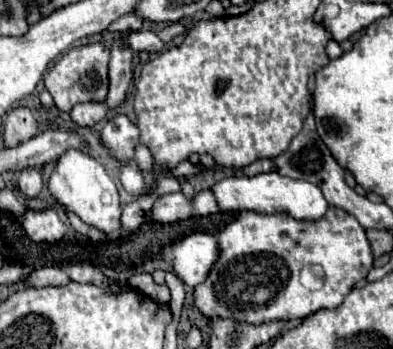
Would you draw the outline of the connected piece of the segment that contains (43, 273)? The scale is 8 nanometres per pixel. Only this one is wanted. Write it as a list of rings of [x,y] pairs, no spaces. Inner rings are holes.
[[[44,266],[36,270],[36,278],[32,282],[24,282],[26,286],[66,286],[70,282],[70,276],[62,268],[56,266]]]

